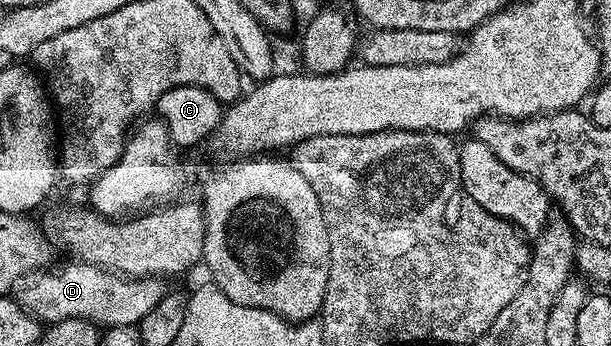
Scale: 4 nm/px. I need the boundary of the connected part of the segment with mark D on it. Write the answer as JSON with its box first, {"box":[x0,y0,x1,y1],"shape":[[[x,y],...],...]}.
{"box":[17,260,169,328],"shape":[[[78,260],[68,261],[68,266],[59,266],[56,270],[44,268],[28,277],[26,281],[18,287],[17,301],[28,314],[39,319],[43,324],[54,324],[57,322],[69,322],[78,320],[81,322],[94,322],[100,328],[110,328],[112,326],[125,326],[128,328],[138,327],[139,322],[169,292],[162,277],[158,278],[129,278],[122,274],[116,274],[109,270],[103,270],[100,266],[90,266],[88,262]]]}

